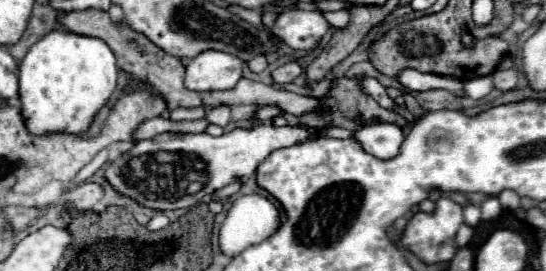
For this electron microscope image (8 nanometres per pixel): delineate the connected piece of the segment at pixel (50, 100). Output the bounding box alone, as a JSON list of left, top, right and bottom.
[19,29,117,135]

